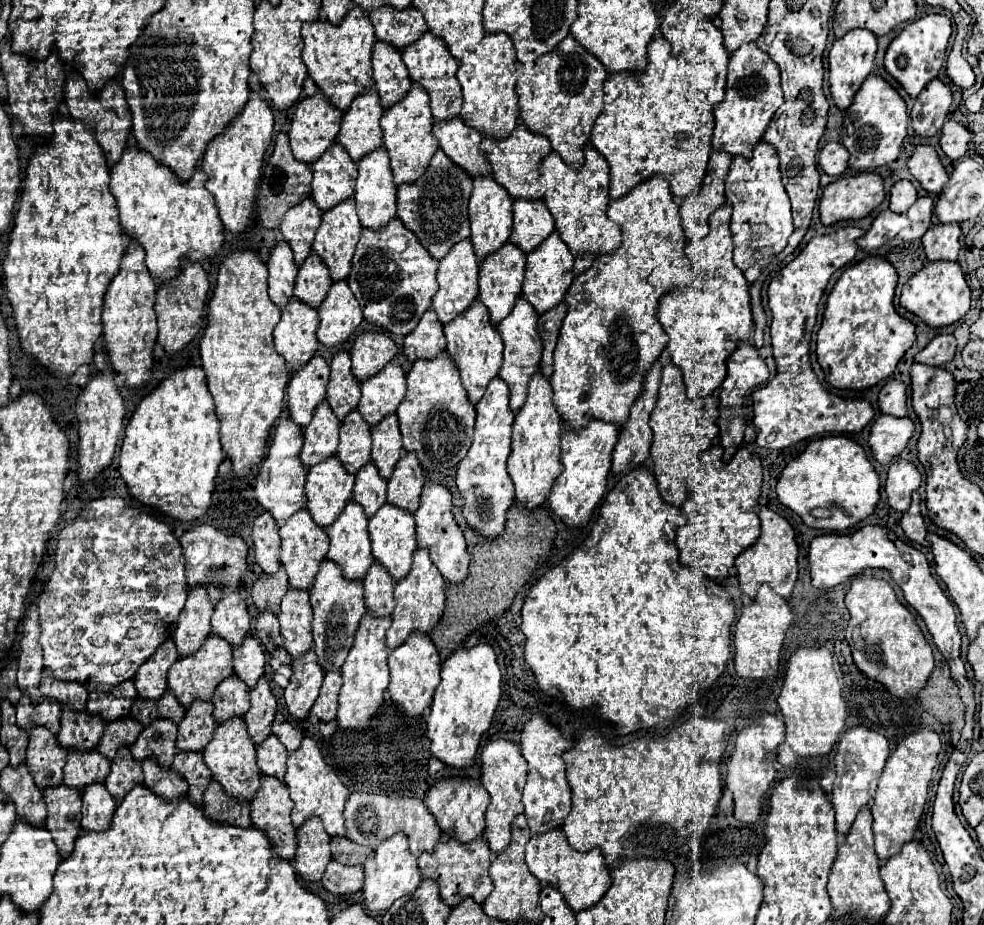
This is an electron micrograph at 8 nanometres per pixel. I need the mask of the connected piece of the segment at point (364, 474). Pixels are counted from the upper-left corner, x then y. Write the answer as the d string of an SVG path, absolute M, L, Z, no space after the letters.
M372 462L356 474L352 500L362 506L366 518L372 518L378 512L378 508L386 504L386 480L378 474Z

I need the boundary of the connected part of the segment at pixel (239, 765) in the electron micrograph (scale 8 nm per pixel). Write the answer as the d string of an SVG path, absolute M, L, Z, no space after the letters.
M232 718L224 724L218 724L214 738L204 750L204 762L212 772L212 778L220 782L226 794L234 800L248 800L252 802L258 788L260 788L260 770L256 766L256 746L248 736L246 724L242 718Z

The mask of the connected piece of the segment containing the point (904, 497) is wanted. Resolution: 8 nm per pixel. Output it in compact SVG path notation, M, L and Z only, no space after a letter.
M906 460L894 462L888 470L888 480L884 488L888 494L888 504L898 512L906 512L910 506L910 496L914 490L918 490L920 482L922 476L912 462Z

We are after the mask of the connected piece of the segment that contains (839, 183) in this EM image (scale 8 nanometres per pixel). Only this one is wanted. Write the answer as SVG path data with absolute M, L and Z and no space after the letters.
M878 174L844 176L828 184L820 198L820 222L832 226L844 220L866 218L884 200L886 192Z

